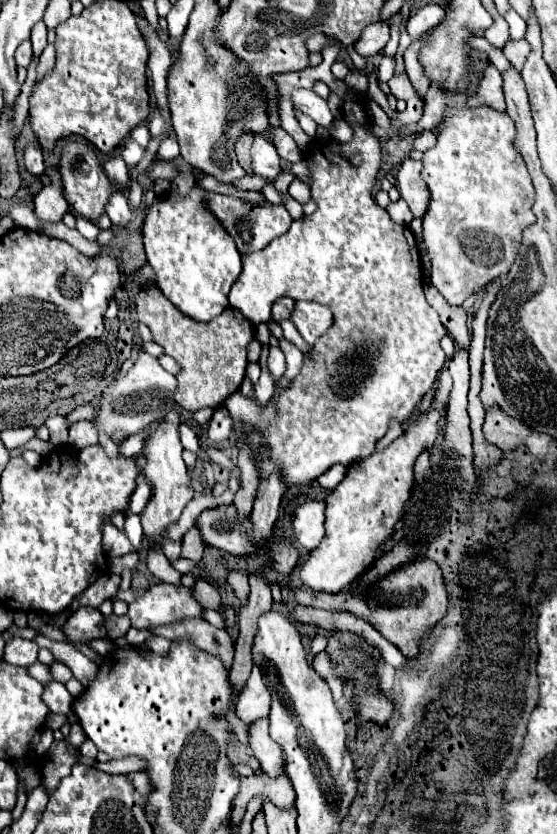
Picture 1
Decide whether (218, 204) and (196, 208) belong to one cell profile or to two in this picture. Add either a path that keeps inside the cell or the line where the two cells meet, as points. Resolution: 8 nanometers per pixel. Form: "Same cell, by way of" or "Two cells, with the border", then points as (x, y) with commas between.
Two cells, with the border (207, 192), (206, 205), (208, 209), (218, 218), (224, 229), (229, 231), (232, 239), (236, 242), (238, 251), (242, 255)

